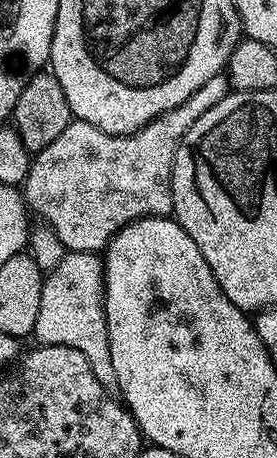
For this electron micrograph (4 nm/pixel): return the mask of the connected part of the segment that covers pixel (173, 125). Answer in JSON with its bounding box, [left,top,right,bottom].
[24,73,232,252]

